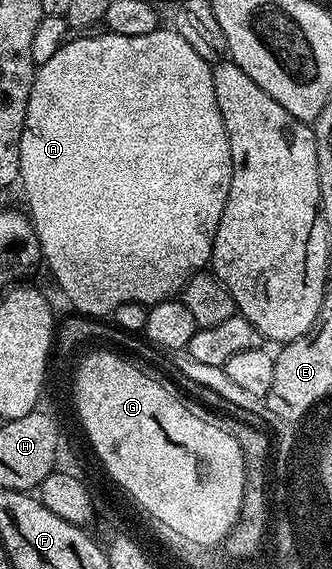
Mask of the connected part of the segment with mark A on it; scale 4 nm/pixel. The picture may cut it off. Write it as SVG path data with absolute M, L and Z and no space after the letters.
M161 26L150 34L138 34L138 38L126 38L113 32L108 32L102 38L82 38L77 35L69 39L50 58L50 62L39 65L36 69L36 77L30 86L30 102L26 106L26 122L22 130L20 139L20 179L18 188L24 191L24 200L28 203L26 207L27 215L32 222L32 228L36 232L36 237L40 243L40 255L43 263L48 263L48 268L52 271L52 276L56 279L56 284L68 295L68 300L73 304L77 313L91 318L107 317L115 308L123 304L142 304L151 306L159 304L162 300L173 299L177 294L183 293L186 282L197 272L207 269L212 259L212 247L214 246L214 234L218 230L218 222L222 222L222 210L226 210L226 198L230 194L230 178L232 177L232 155L230 154L230 138L226 134L226 122L222 122L222 110L218 110L218 98L214 94L214 78L212 77L212 65L207 64L199 54L197 54L188 43L186 38L182 38L175 30L166 30Z

